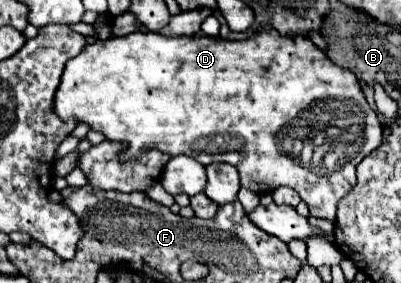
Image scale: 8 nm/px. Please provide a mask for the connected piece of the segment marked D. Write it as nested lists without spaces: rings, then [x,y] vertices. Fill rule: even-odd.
[[[272,26],[258,28],[246,40],[224,40],[220,36],[190,36],[190,38],[166,38],[158,32],[132,32],[122,38],[96,40],[86,44],[82,52],[66,62],[62,82],[54,98],[54,110],[62,120],[76,116],[80,122],[88,122],[92,130],[104,132],[108,140],[126,142],[126,158],[134,158],[144,150],[158,148],[164,154],[186,154],[208,166],[212,162],[228,162],[238,168],[240,184],[258,194],[268,194],[276,186],[294,188],[308,204],[310,214],[334,222],[336,204],[342,196],[354,188],[356,166],[374,148],[382,144],[382,124],[376,112],[368,106],[364,92],[354,72],[336,66],[320,48],[316,48],[304,36],[280,36]],[[326,94],[334,100],[334,116],[342,118],[342,130],[358,130],[354,126],[354,114],[364,114],[364,146],[346,166],[332,174],[318,176],[312,170],[298,164],[288,154],[278,150],[278,132],[300,116],[314,100],[326,100]]]

